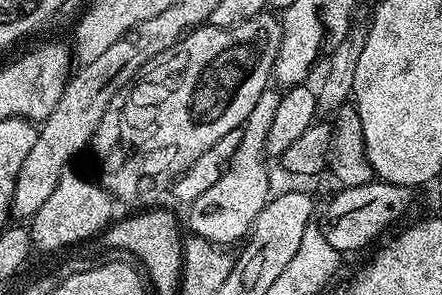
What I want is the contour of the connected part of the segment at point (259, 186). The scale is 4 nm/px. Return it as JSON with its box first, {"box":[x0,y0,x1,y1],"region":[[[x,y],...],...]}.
{"box":[188,87,282,247],"region":[[[267,87],[260,95],[260,99],[256,99],[256,104],[248,114],[248,119],[242,124],[240,147],[232,151],[230,164],[220,175],[220,179],[216,179],[216,183],[208,187],[208,191],[204,191],[204,195],[200,195],[200,199],[196,199],[188,207],[189,232],[193,236],[202,237],[205,241],[210,241],[219,247],[237,246],[254,226],[256,215],[264,211],[266,202],[272,196],[270,169],[266,166],[266,161],[268,162],[266,139],[268,130],[272,127],[272,118],[275,117],[276,110],[280,108],[281,98],[282,93],[277,88]]]}

